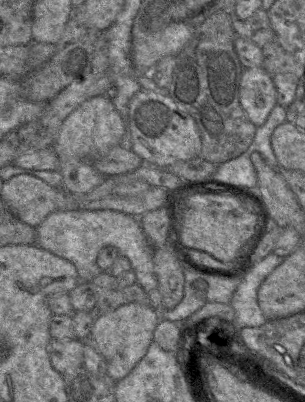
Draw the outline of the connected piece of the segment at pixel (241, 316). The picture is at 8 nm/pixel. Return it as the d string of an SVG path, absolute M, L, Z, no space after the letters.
M270 253L258 263L254 263L250 271L241 278L241 282L230 301L235 310L232 323L237 329L260 327L267 322L258 304L258 289L265 278L282 263L283 259Z

